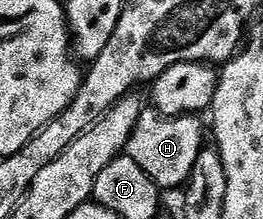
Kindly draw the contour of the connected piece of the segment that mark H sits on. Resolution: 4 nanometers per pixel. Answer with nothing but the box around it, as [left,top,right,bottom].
[126,108,205,191]

